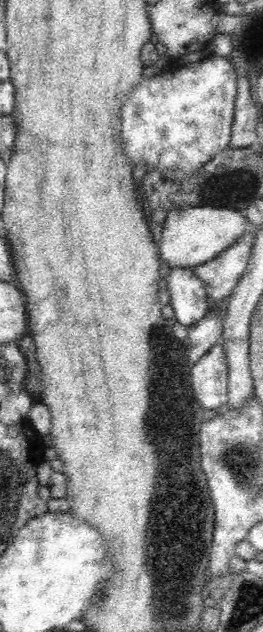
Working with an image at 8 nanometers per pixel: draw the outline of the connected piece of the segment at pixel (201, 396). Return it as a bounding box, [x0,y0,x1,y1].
[191,337,228,409]

